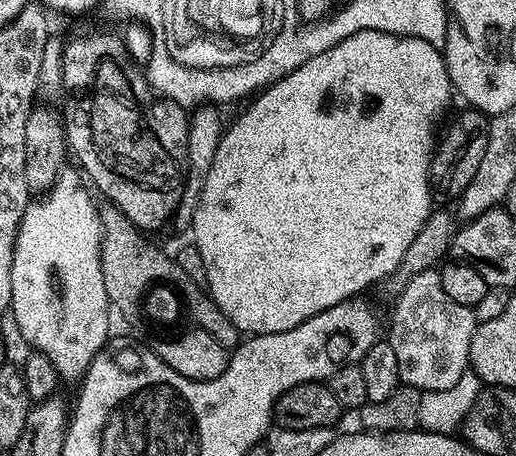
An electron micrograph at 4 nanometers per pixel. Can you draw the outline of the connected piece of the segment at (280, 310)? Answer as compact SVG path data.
M360 30L347 36L347 40L339 45L327 48L314 58L308 58L302 66L272 86L264 87L252 99L254 102L234 120L233 126L231 122L221 135L219 148L205 176L201 196L197 199L197 210L193 213L191 235L197 241L194 242L195 248L203 260L203 282L207 293L233 321L238 331L249 336L287 332L303 324L303 320L327 308L338 306L346 298L360 295L365 292L361 290L367 289L372 282L380 283L397 271L398 264L403 260L403 252L407 252L411 240L419 236L435 206L429 184L429 165L437 145L441 117L449 106L449 94L451 95L451 87L445 55L438 47L427 40L402 38L400 34Z

